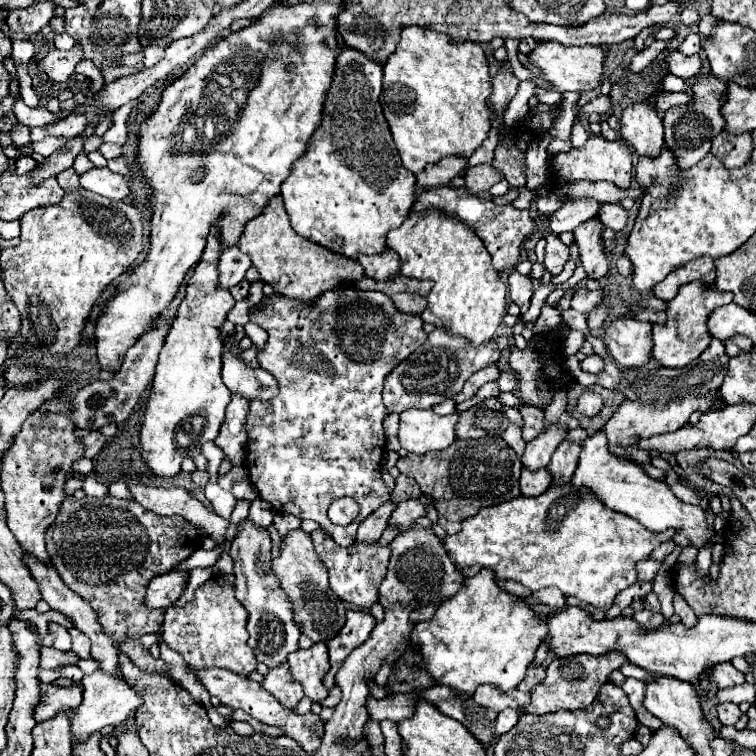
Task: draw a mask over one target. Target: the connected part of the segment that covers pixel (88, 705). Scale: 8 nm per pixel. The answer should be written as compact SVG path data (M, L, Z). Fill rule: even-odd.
M94 672L86 674L80 684L84 688L84 700L76 714L70 718L72 736L80 740L88 738L92 732L102 730L104 726L118 726L122 720L126 720L126 716L136 712L142 700L142 692L132 688L132 684L124 676L104 676L104 672Z

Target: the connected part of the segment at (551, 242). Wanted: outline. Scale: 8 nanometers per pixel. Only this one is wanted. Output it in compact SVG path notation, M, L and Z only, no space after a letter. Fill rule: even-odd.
M544 232L544 238L546 238L546 258L544 258L544 266L550 274L560 274L566 260L568 260L568 254L570 254L570 248L564 246L560 242L560 238L552 232Z

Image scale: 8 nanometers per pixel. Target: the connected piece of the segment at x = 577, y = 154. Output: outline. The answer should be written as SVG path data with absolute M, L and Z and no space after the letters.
M598 134L598 136L590 136L582 148L572 148L566 154L556 154L550 160L550 168L552 168L552 176L558 180L566 180L566 182L606 180L606 182L616 184L619 188L627 189L632 180L632 152L624 142L620 142L620 140L608 142Z

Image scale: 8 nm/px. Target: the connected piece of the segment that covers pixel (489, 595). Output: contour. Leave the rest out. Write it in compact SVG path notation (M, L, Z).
M482 568L480 574L464 580L460 592L454 598L440 604L432 620L414 626L410 634L410 646L422 656L420 664L416 664L418 670L428 672L436 684L444 684L452 688L460 700L468 702L474 696L476 688L482 684L490 684L502 692L516 688L516 684L524 680L526 668L530 666L534 652L544 640L546 632L548 632L546 622L538 618L536 612L528 608L520 598L500 590L494 582L494 572Z

